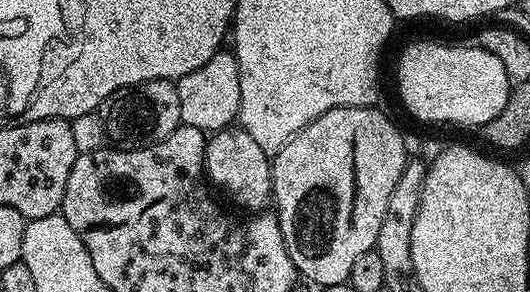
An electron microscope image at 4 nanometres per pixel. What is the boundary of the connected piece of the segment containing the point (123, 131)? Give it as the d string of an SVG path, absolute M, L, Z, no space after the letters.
M147 80L122 88L107 108L108 114L103 117L104 135L113 145L122 148L145 148L157 144L181 125L178 90L171 80Z

